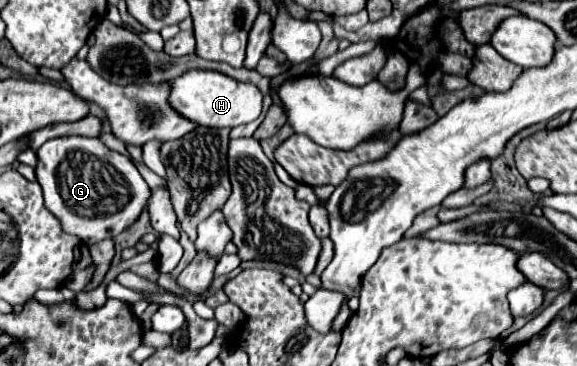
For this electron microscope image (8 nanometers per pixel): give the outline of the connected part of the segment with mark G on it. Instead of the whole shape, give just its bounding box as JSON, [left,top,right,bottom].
[36,137,150,245]

